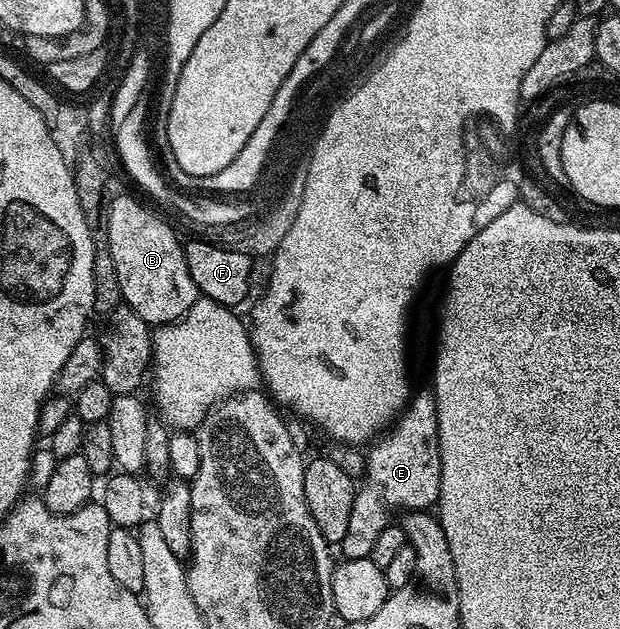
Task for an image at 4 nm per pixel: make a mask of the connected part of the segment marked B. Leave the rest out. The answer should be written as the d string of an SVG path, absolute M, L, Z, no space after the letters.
M119 195L113 199L111 207L108 211L109 217L109 249L114 257L115 270L118 273L118 283L121 284L121 295L123 297L123 304L127 308L132 309L139 315L147 325L159 327L161 325L168 325L171 321L177 321L180 317L186 315L186 311L190 311L190 307L194 307L198 296L198 290L194 279L190 279L190 267L186 267L186 255L184 254L184 247L181 238L176 238L176 233L159 217L156 213L151 213L146 206L140 201L135 201L132 197L126 195Z

